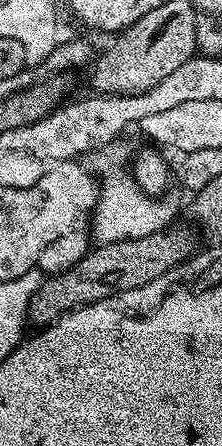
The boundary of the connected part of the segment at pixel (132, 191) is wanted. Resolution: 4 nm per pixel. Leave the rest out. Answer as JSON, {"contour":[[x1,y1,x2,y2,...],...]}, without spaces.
{"contour":[[112,143,104,147,104,149,96,149,89,157,89,168,99,182,99,204,93,210,93,218,95,217,95,237,93,233,93,241,95,245,104,245,105,243,121,243,121,239,145,239,145,235,153,235,154,233,162,233,164,229,168,228,176,220,175,212,178,211,179,205,175,201,163,201,167,199,156,199,152,194,144,193,139,188,138,182,135,181,134,176,129,172,129,155,127,159,127,149,123,143]]}

